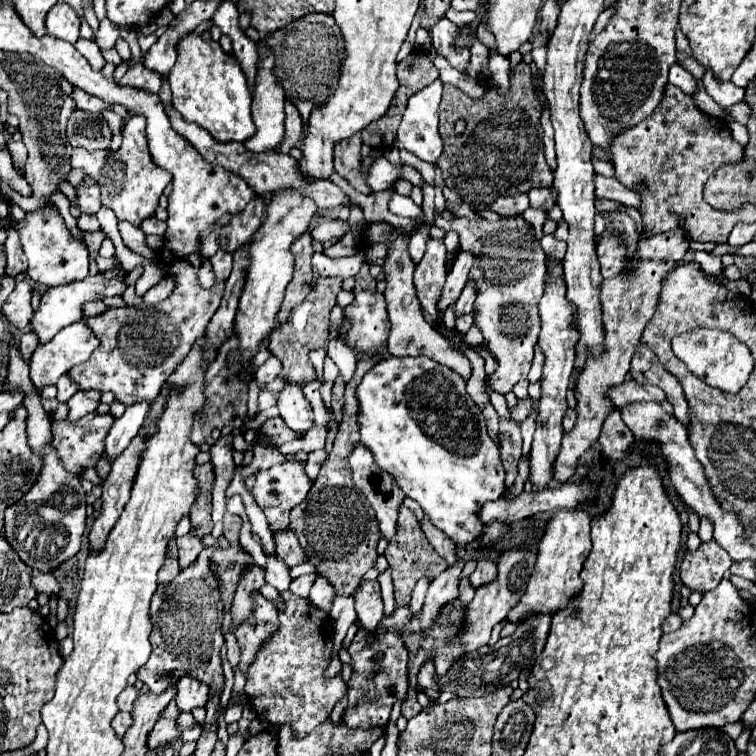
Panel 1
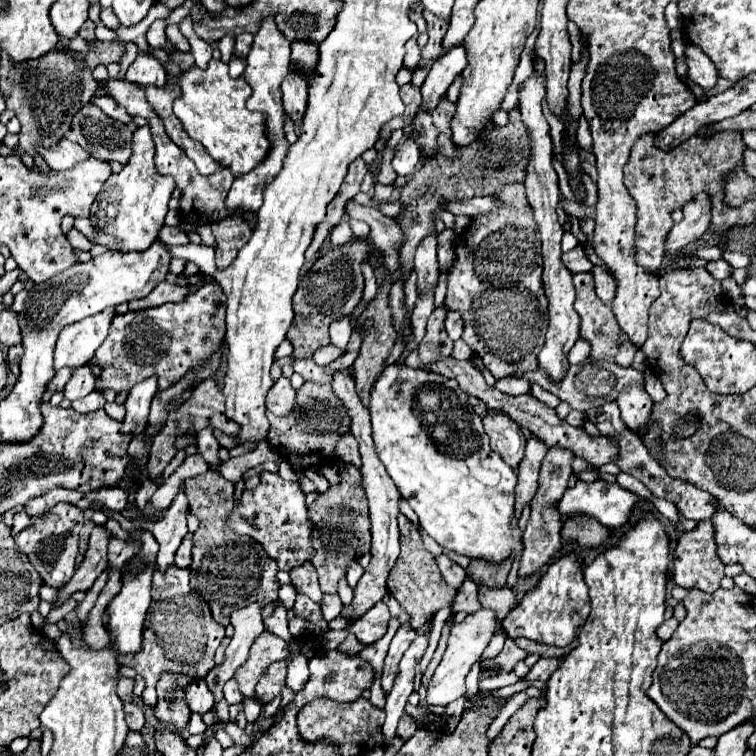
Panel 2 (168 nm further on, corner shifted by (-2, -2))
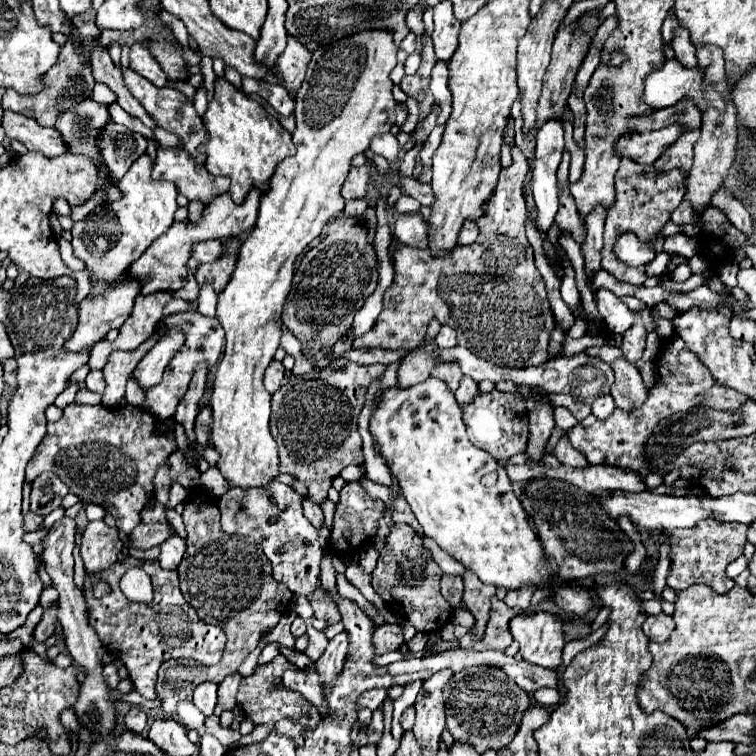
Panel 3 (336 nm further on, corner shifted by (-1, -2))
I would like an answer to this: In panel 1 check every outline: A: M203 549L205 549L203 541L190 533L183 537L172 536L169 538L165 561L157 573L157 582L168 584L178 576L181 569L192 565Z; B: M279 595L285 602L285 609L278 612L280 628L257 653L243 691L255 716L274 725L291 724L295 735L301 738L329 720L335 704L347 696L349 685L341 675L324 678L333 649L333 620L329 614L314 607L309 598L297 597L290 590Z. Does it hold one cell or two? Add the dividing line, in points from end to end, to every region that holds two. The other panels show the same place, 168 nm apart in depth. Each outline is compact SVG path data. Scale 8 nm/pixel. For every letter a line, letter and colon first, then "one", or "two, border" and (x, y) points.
A: two, border (177, 536), (175, 539), (176, 555), (178, 565), (181, 568)
B: one

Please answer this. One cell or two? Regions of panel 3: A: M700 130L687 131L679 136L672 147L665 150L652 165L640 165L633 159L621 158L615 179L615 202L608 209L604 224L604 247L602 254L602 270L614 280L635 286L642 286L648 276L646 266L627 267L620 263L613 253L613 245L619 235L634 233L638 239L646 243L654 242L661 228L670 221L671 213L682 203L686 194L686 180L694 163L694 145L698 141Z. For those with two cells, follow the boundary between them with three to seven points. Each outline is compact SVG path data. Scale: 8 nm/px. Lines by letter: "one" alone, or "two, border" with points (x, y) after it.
A: two, border (652, 165), (652, 168), (658, 173), (676, 168), (688, 175)

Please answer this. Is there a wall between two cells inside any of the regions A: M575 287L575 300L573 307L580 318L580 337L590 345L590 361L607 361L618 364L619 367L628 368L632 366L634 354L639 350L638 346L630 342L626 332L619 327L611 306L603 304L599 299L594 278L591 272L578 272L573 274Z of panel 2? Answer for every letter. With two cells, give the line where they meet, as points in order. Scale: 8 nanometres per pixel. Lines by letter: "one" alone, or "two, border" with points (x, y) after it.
A: one

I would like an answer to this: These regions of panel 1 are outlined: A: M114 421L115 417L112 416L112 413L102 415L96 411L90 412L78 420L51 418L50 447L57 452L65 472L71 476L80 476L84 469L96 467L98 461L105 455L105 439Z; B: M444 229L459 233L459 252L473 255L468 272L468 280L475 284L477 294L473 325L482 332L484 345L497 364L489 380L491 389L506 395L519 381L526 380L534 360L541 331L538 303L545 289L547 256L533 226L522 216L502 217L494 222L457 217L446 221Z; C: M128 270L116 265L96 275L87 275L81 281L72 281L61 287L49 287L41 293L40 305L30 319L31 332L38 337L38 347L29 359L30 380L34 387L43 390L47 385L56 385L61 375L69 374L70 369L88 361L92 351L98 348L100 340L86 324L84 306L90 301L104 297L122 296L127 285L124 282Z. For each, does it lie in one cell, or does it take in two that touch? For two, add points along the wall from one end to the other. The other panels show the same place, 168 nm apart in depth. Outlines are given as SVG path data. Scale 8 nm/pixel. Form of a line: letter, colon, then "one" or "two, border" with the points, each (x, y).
A: one
B: one
C: two, border (83, 318), (64, 326), (46, 343), (38, 344)

